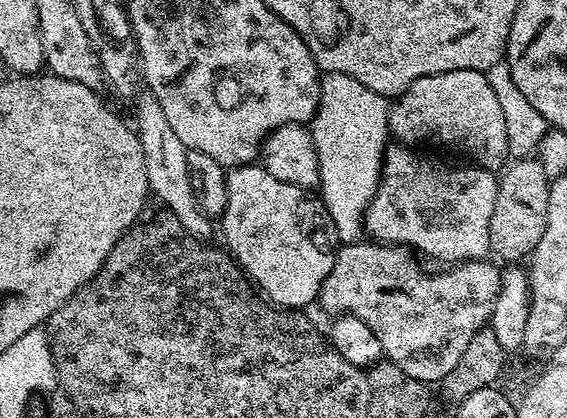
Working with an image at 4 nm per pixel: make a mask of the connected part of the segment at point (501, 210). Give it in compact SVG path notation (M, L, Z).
M538 157L514 159L502 171L499 178L497 204L493 204L493 220L489 220L491 254L496 259L504 258L504 263L515 264L535 251L537 240L541 240L541 232L545 232L550 187L551 178L539 163Z

